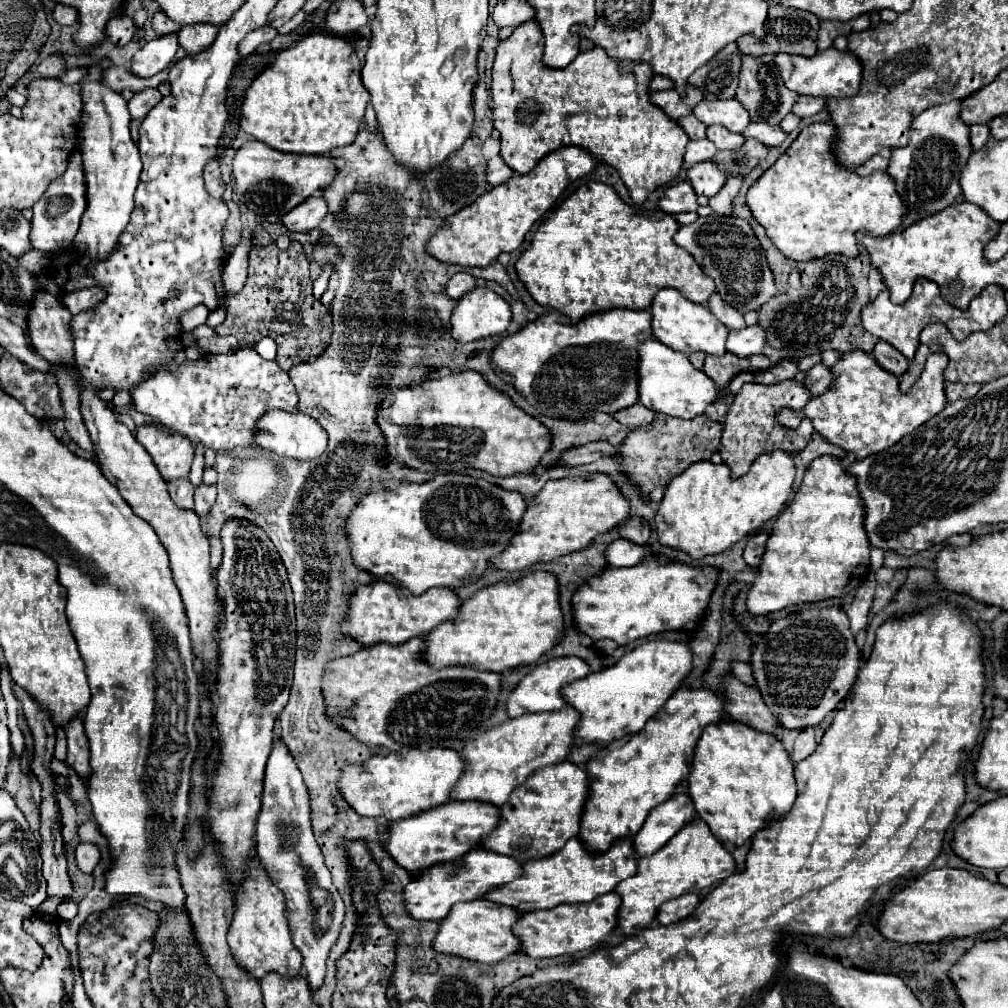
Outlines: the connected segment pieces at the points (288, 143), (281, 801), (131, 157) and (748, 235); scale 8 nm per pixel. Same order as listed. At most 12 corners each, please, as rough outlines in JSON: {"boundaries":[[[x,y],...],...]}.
{"boundaries":[[[314,33],[246,89],[240,127],[302,155],[350,145],[354,47]],[[280,739],[266,763],[256,851],[284,893],[316,991],[344,903]],[[80,81],[86,211],[74,247],[106,259],[142,171],[126,99]],[[698,217],[676,231],[716,293],[760,309],[776,285],[744,219]]]}

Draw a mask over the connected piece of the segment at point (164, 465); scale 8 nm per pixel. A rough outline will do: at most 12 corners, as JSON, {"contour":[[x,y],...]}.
{"contour":[[154,425],[136,429],[166,481],[188,477],[194,447]]}

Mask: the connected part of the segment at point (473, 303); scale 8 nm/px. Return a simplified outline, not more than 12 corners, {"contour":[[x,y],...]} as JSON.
{"contour":[[488,287],[452,311],[452,339],[506,331],[510,305]]}

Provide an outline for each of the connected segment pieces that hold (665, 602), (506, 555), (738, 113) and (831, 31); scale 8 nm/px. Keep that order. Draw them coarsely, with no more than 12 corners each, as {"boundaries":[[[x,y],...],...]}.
{"boundaries":[[[712,567],[604,569],[572,597],[594,643],[700,621]],[[608,475],[548,481],[492,567],[580,551],[630,511]],[[704,99],[694,115],[740,133],[750,123],[738,99]],[[868,15],[852,21],[820,21],[818,51],[838,35],[870,27]]]}

